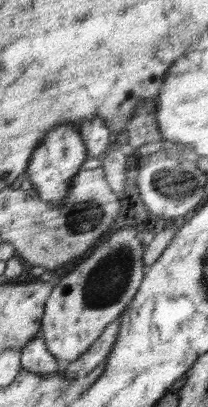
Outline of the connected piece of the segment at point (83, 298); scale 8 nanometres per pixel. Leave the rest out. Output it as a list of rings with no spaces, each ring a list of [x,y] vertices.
[[[128,226],[114,228],[64,277],[54,282],[41,328],[48,352],[65,366],[75,361],[130,304],[143,280],[145,246]]]

